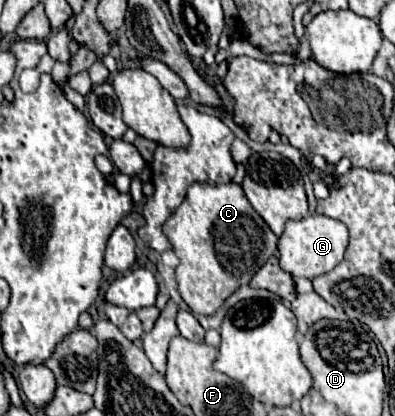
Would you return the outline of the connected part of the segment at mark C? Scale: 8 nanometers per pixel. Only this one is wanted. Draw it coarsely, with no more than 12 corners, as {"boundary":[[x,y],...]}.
{"boundary":[[234,182],[190,184],[164,234],[214,314],[278,242]]}

